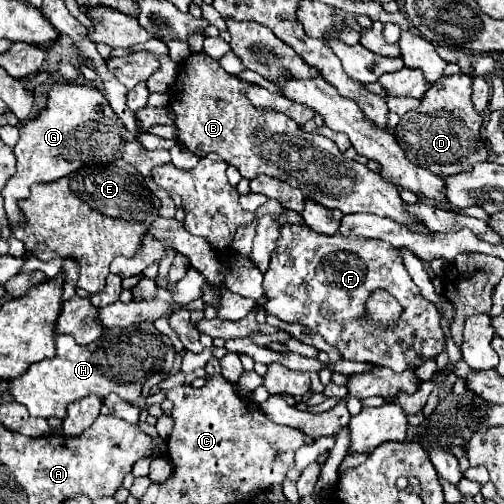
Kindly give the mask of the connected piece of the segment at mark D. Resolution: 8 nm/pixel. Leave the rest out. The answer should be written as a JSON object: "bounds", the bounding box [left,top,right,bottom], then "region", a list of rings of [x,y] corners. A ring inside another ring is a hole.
{"bounds":[394,76,488,176],"region":[[[442,76],[438,82],[430,84],[420,106],[400,118],[398,126],[394,128],[394,136],[398,144],[402,144],[402,150],[412,164],[422,164],[438,176],[456,176],[458,172],[470,172],[474,164],[488,160],[486,144],[480,138],[482,116],[474,110],[470,94],[470,76]]]}

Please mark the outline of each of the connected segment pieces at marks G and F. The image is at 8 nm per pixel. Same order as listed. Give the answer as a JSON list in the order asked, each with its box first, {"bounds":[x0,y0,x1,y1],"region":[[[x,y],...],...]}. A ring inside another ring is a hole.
[{"bounds":[4,84,130,228],"region":[[[54,84],[48,92],[46,108],[34,120],[22,124],[20,140],[14,146],[16,174],[4,186],[4,204],[10,228],[18,228],[18,224],[22,224],[18,202],[30,196],[32,184],[60,180],[62,176],[82,168],[88,158],[100,158],[100,162],[116,160],[120,158],[128,138],[130,134],[100,90],[88,84]]]},{"bounds":[264,226,444,372],"region":[[[282,226],[270,268],[264,274],[264,294],[268,314],[320,334],[344,360],[404,372],[410,364],[420,366],[424,360],[436,358],[444,346],[440,310],[420,294],[396,250],[378,240],[340,234],[326,236],[308,226]],[[376,289],[389,292],[403,307],[402,318],[392,330],[372,332],[360,322],[364,302]]]}]

